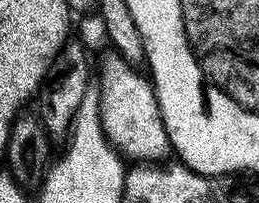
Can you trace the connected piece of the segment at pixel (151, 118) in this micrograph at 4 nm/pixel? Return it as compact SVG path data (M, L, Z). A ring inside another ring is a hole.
M108 53L109 55L105 55L101 59L101 99L99 98L99 118L101 121L101 129L105 133L105 138L109 140L114 151L117 152L118 155L124 157L129 161L161 161L166 158L165 154L170 154L171 148L169 145L169 134L167 133L167 129L165 128L165 122L163 121L163 117L161 116L161 110L159 109L159 105L157 104L157 93L153 90L152 82L148 78L143 79L140 75L138 68L134 66L132 63L128 63L122 55L118 55L116 53Z

